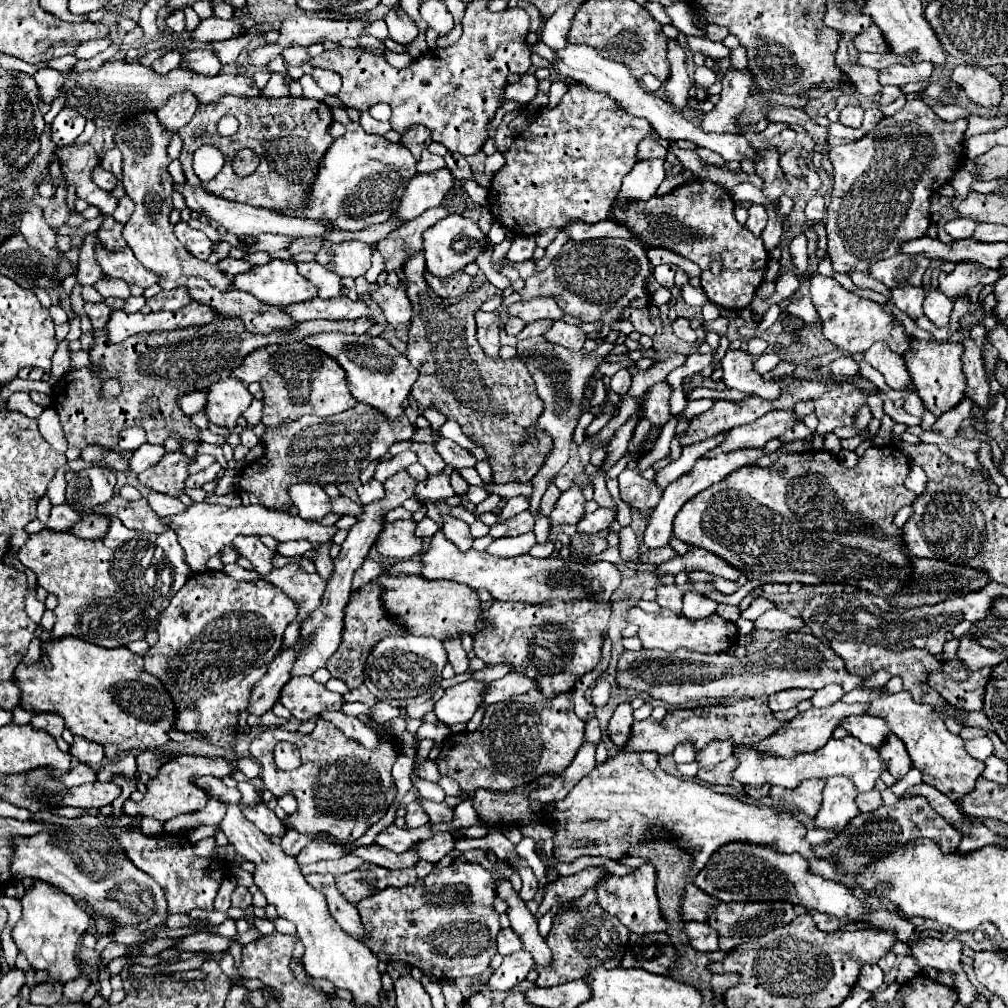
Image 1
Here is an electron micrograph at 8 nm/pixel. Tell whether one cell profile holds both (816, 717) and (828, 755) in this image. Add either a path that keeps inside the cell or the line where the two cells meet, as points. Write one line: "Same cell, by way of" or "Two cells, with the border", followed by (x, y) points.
Two cells, with the border (756, 747), (765, 754), (782, 756), (783, 758), (792, 758), (795, 754), (798, 753), (814, 752), (815, 750), (822, 748), (832, 738)

